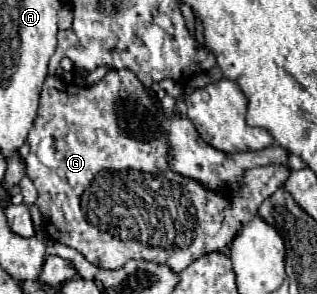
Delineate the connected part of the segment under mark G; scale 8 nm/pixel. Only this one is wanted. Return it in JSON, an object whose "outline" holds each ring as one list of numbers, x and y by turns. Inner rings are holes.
{"outline":[[109,71,109,79,101,79,91,87,79,87,49,75,41,91,35,125,27,137,29,155,25,159,25,173,39,191,37,203,43,213,47,233,53,241,77,249,99,269,119,269,127,259,147,259,167,263,175,273,179,273,191,261,211,251,225,249,237,231,249,225,251,217,257,215,259,205,271,197,271,193,275,193,275,189,279,189,291,173,287,165,251,169,245,173,243,189,237,191,237,199,221,197,167,167,167,141,163,135,147,135,143,139,129,135,119,123,123,107,132,107,142,124,153,121,158,114,154,100,131,71,127,71,127,81,125,73]]}

